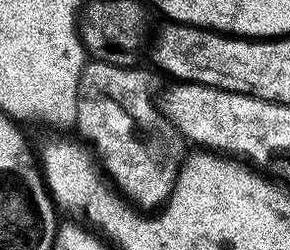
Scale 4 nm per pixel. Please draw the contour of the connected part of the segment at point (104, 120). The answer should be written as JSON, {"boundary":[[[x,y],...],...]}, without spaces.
{"boundary":[[[88,61],[81,72],[77,92],[77,116],[74,129],[79,129],[78,137],[93,151],[102,173],[117,187],[119,194],[136,207],[162,203],[165,192],[175,184],[181,159],[184,157],[185,139],[171,121],[163,115],[160,103],[151,99],[151,78],[140,68],[114,66],[108,62]]]}

